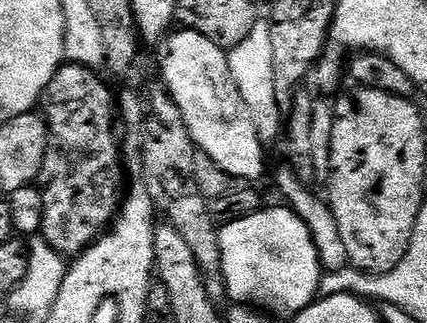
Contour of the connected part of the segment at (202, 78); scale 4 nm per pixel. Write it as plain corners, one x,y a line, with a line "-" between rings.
182,28
177,32
171,33
164,42
166,55
162,58
161,81
170,99
180,108
195,147
212,156
235,180
243,178
243,183
256,183
266,170
264,143
256,132
256,120
252,120
248,104
244,104
244,96
240,96
240,88
236,88
227,51
195,30

